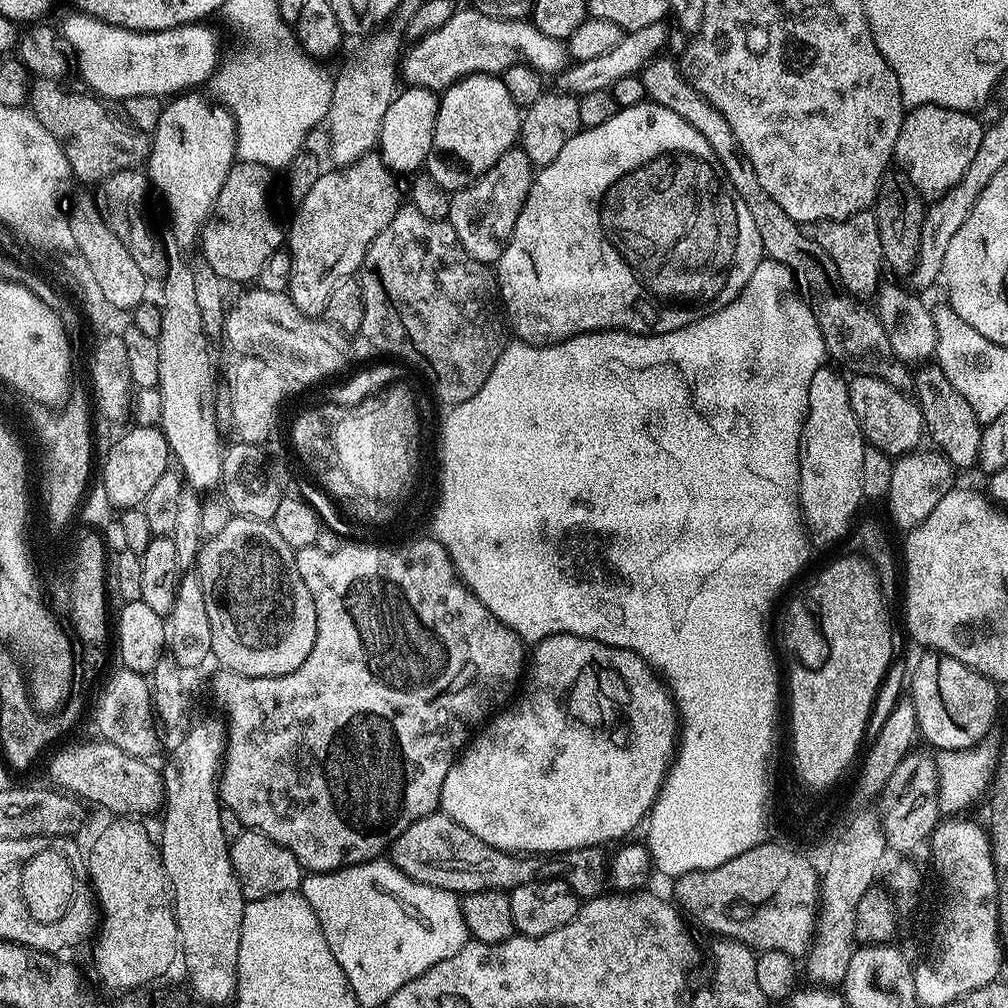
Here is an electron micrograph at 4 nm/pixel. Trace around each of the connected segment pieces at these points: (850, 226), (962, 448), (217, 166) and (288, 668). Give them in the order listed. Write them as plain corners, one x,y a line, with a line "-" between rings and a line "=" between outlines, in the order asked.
875,211
859,212
849,220
822,220
815,225
814,239
838,266
838,278
842,278
842,288
848,295
868,298
881,287
880,271
886,268
886,261
=
932,364
928,367
921,369
920,371
922,372
914,376
914,388
916,384
914,396
920,407
920,413
923,415
927,437
929,441
932,440
934,442
935,445
933,445
933,447
944,456
950,466
958,470
959,468
968,468
970,466
975,467
980,457
981,434
983,432
982,426
977,416
974,414
973,407
970,406
966,398
957,394
946,378
944,371
939,368
939,365
=
189,90
177,94
163,105
156,131
150,136
150,151
146,157
146,175
151,187
164,195
164,204
168,207
168,216
172,219
172,240
180,248
197,247
202,229
208,223
220,191
232,169
237,163
236,123
231,112
219,102
199,96
199,91
=
233,515
231,519
225,522
224,529
209,544
207,541
203,545
198,557
198,569
200,568
198,583
205,596
206,613
209,614
210,634
212,635
211,655
215,659
220,659
228,667
229,673
237,676
285,676
298,670
298,666
302,666
302,662
306,662
306,658
314,646
314,638
316,637
314,598
310,598
310,590
306,590
306,582
302,582
302,574
298,574
295,551
279,536
278,530
272,527
269,521
251,520
237,515

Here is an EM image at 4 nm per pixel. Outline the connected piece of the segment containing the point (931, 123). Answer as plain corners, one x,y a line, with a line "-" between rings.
933,104
918,106
905,115
902,130
898,134
894,160
908,173
910,180
924,198
945,196
964,177
966,166
974,162
974,154
978,154
978,146
982,146
982,138
986,131
985,125
980,125
974,117
972,112
959,112
953,108
943,108

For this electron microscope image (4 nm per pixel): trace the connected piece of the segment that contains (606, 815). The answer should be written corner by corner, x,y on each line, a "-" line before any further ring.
564,633
557,636
545,636
543,640
535,644
527,657
526,671
522,677
518,699
511,706
497,711
479,729
475,739
465,747
450,766
446,774
446,782
442,782
439,811
454,822
458,822
458,826
470,830
470,834
482,838
482,842
503,852
547,854
569,852
575,848
605,846
604,844
610,843
611,840
620,842
631,837
628,835
639,824
641,827
645,823
648,813
652,811
652,804
660,797
660,791
669,774
669,769
673,766
677,751
678,707
667,683
661,679
656,669
651,668
641,656
625,648
615,648
597,640

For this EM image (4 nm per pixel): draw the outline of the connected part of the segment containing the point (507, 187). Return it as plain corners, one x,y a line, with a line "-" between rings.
513,146
473,184
467,184
466,187
451,193
452,201
447,221
454,226
465,250
483,264
495,265
504,253
508,240
514,234
518,214
522,214
522,206
530,194
533,175
534,165
530,157
524,153
523,148

